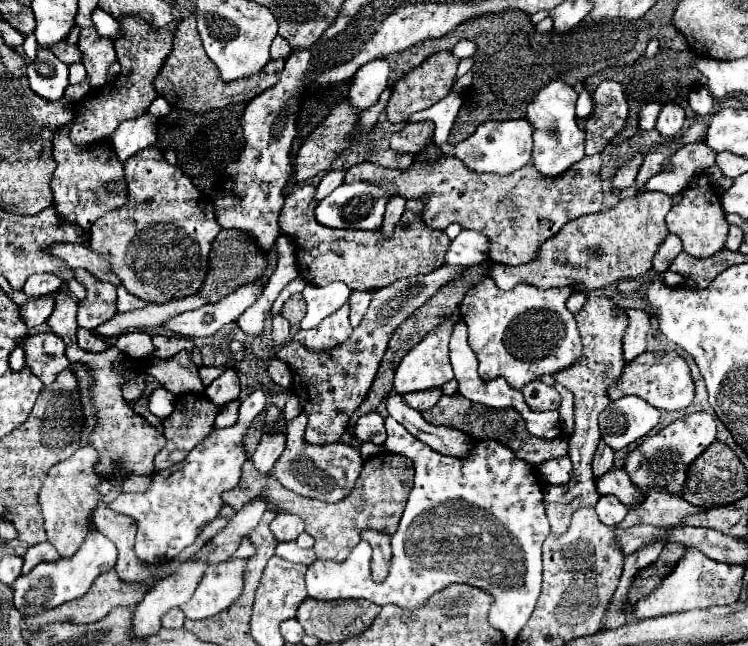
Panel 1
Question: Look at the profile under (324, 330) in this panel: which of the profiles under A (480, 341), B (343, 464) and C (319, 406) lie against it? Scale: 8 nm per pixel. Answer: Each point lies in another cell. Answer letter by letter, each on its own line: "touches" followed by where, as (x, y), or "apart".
A: apart
B: apart
C: touches (322, 350)

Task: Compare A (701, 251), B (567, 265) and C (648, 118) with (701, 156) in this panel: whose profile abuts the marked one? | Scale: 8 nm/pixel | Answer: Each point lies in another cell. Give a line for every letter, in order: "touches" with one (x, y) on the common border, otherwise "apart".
A: touches (690, 181)
B: touches (658, 190)
C: apart

